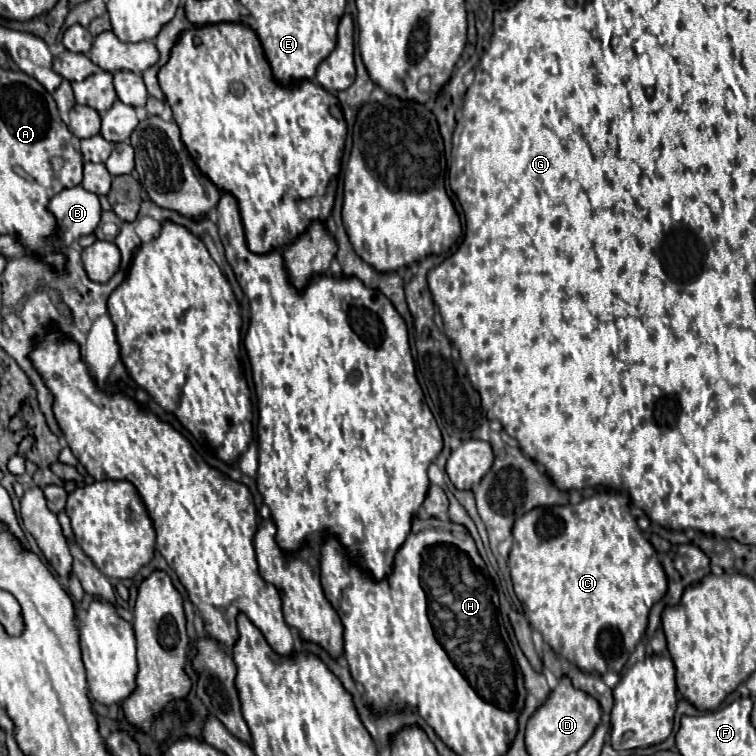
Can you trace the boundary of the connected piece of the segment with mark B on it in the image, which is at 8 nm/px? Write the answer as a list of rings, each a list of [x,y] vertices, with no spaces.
[[[83,186],[67,188],[67,190],[59,192],[57,196],[53,196],[51,202],[49,202],[49,212],[53,212],[55,218],[57,218],[59,240],[65,246],[69,246],[73,240],[77,240],[83,234],[91,234],[99,226],[99,222],[101,222],[101,204],[99,204],[99,198],[93,192],[87,192]]]

